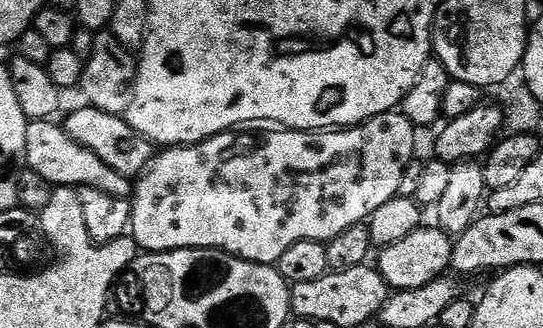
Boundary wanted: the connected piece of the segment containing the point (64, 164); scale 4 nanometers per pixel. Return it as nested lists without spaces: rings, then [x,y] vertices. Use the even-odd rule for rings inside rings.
[[[37,119],[27,124],[25,133],[25,163],[30,170],[41,173],[45,181],[52,185],[78,189],[92,187],[101,189],[101,193],[110,195],[130,196],[133,191],[132,180],[126,179],[121,173],[109,169],[101,157],[89,153],[84,147],[79,147],[62,129],[58,122]]]

